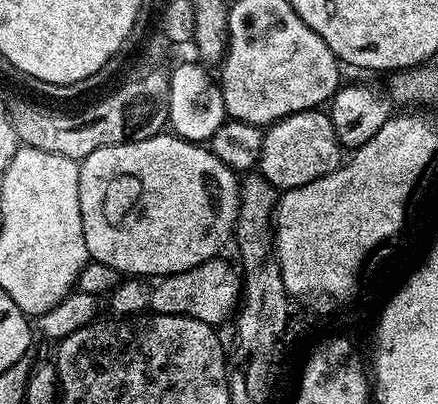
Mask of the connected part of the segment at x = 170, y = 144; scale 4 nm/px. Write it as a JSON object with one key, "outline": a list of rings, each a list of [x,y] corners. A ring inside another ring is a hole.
{"outline":[[[175,133],[167,134],[145,134],[143,137],[133,137],[123,143],[105,143],[98,149],[94,149],[85,159],[79,160],[78,163],[78,205],[84,226],[84,250],[93,260],[101,262],[102,265],[112,266],[113,269],[128,277],[144,277],[142,275],[165,277],[190,271],[196,266],[202,266],[206,262],[215,260],[221,254],[219,251],[233,238],[236,220],[240,217],[241,180],[237,172],[220,161],[208,145],[192,143],[189,139],[182,139]]]}

